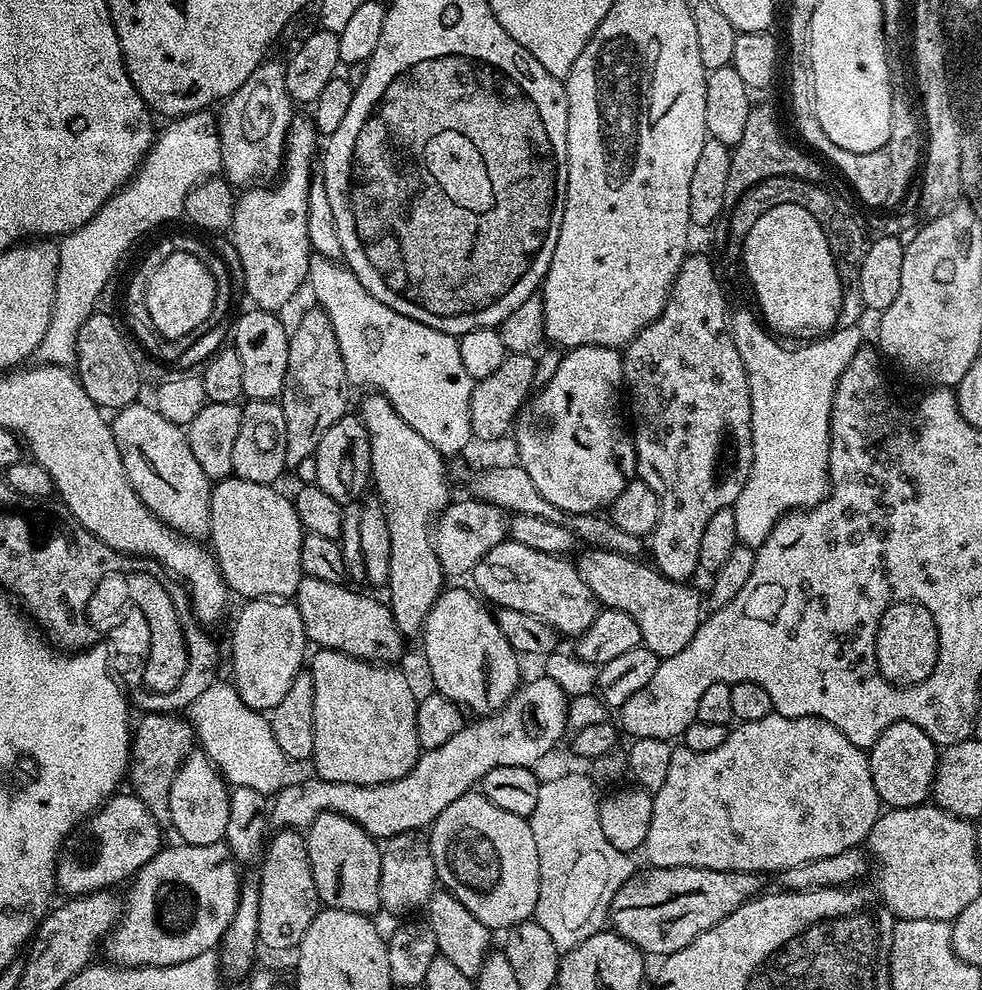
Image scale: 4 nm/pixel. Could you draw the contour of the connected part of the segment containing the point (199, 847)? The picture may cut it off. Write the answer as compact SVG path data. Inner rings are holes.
M176 842L173 848L161 847L127 885L128 897L122 900L119 920L102 941L102 956L107 963L121 968L161 968L178 962L190 962L198 954L213 951L230 926L238 906L242 872L227 844L185 844Z

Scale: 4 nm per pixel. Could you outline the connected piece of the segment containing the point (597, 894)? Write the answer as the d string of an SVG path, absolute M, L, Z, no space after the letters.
M568 772L565 776L554 777L553 780L547 781L545 779L538 790L538 806L534 806L532 815L528 820L530 830L534 830L534 846L538 846L538 874L540 875L534 919L540 923L542 930L546 930L546 934L550 934L550 938L554 938L557 948L561 950L567 950L586 942L586 938L590 938L596 932L601 931L609 923L614 894L618 894L618 890L632 877L634 871L633 857L622 850L614 850L614 846L610 846L610 842L606 842L606 834L602 834L602 822L598 822L601 797L596 796L596 792L598 792L597 785L593 784L591 775L585 773L583 776L580 772Z

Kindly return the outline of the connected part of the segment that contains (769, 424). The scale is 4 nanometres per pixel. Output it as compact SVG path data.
M740 308L737 312L735 309L728 318L728 332L734 338L738 358L742 358L742 366L748 375L752 411L752 465L746 478L746 486L742 486L742 494L738 494L732 513L737 529L737 541L756 548L762 536L759 528L765 533L774 530L777 522L788 512L812 508L816 504L821 504L828 495L830 418L834 390L838 386L838 378L842 378L842 370L850 366L850 358L854 358L854 354L861 348L862 340L859 327L837 327L827 336L821 336L819 340L805 343L799 356L798 353L783 348L779 344L781 341L761 323L757 313L749 308Z

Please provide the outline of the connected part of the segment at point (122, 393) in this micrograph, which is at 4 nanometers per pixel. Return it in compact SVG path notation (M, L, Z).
M93 312L86 322L82 322L82 330L78 330L74 371L86 394L90 394L102 410L119 410L137 403L139 396L136 395L140 392L140 368L116 325L116 319L113 314Z

